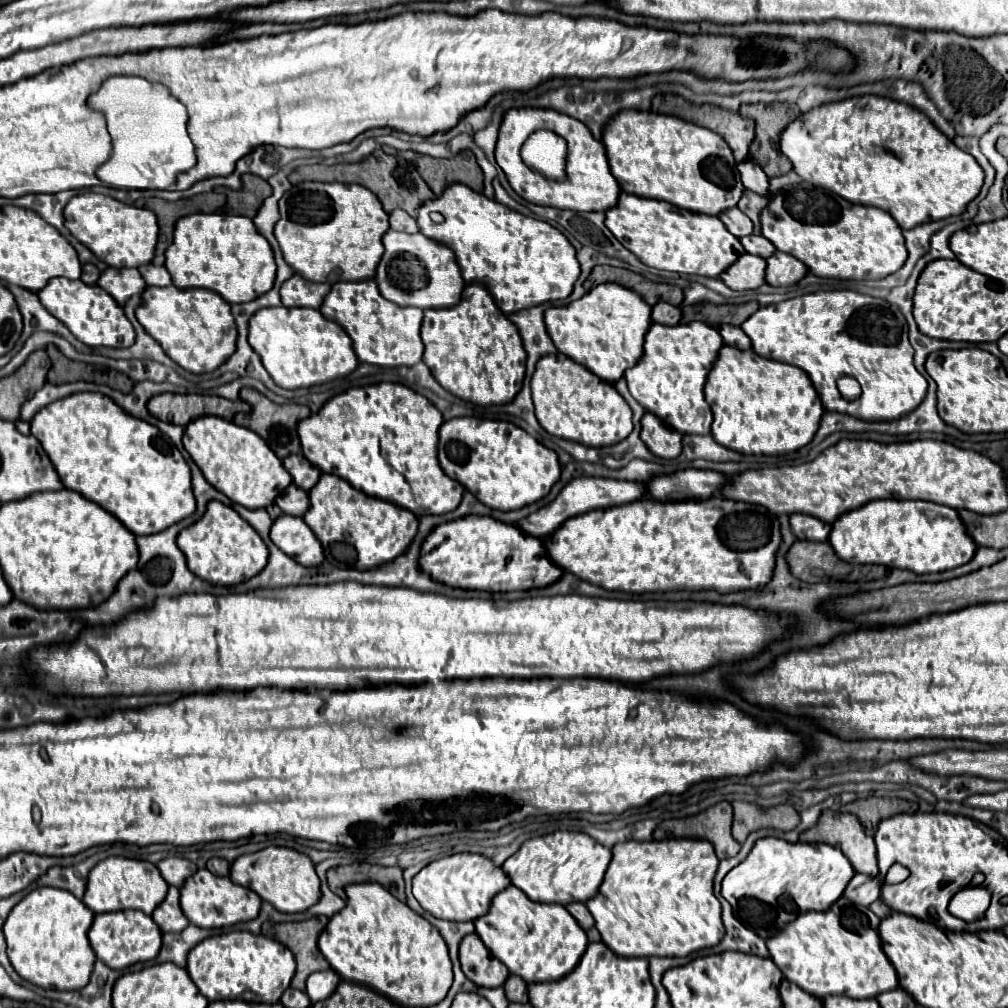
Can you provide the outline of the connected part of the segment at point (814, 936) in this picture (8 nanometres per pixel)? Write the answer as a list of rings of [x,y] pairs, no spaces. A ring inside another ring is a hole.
[[[841,897],[823,913],[799,915],[779,935],[767,939],[767,949],[785,979],[819,999],[827,995],[869,999],[897,987],[897,973],[881,949],[877,927],[879,917],[869,907],[859,911]]]

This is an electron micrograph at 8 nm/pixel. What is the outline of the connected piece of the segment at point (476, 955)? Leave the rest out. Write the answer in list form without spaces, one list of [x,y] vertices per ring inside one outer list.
[[[477,933],[463,937],[459,945],[459,961],[463,973],[481,987],[501,987],[509,977],[507,967],[491,955]]]

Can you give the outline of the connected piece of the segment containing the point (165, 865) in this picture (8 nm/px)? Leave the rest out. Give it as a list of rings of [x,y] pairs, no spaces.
[[[169,857],[169,859],[163,859],[157,863],[163,879],[175,887],[181,887],[183,881],[187,877],[191,877],[197,867],[193,861],[187,861],[187,859],[181,859],[181,857]]]

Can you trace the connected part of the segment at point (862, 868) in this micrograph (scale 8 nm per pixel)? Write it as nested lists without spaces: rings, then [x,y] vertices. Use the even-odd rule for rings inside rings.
[[[823,811],[817,825],[803,831],[799,841],[827,843],[839,847],[857,873],[879,875],[875,841],[873,837],[865,835],[863,825],[855,815],[841,813],[841,811]]]

